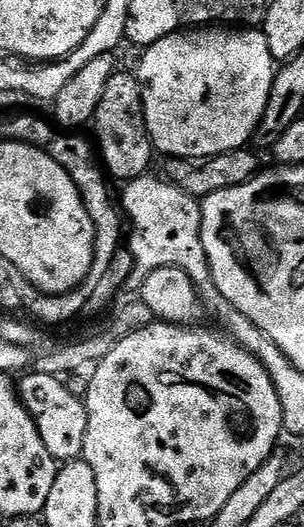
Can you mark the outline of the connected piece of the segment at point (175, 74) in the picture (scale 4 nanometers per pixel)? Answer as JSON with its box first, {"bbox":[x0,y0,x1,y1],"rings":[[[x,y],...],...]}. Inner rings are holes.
{"bbox":[135,27,275,158],"rings":[[[190,27],[159,39],[144,50],[135,76],[141,83],[145,126],[153,148],[166,158],[214,157],[250,144],[271,95],[275,58],[257,27]]]}

